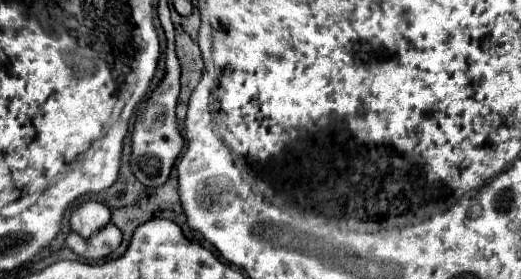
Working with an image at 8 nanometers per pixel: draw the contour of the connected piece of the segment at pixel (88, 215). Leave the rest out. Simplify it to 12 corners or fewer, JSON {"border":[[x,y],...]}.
{"border":[[99,201],[71,211],[73,231],[89,237],[105,227],[111,211]]}

